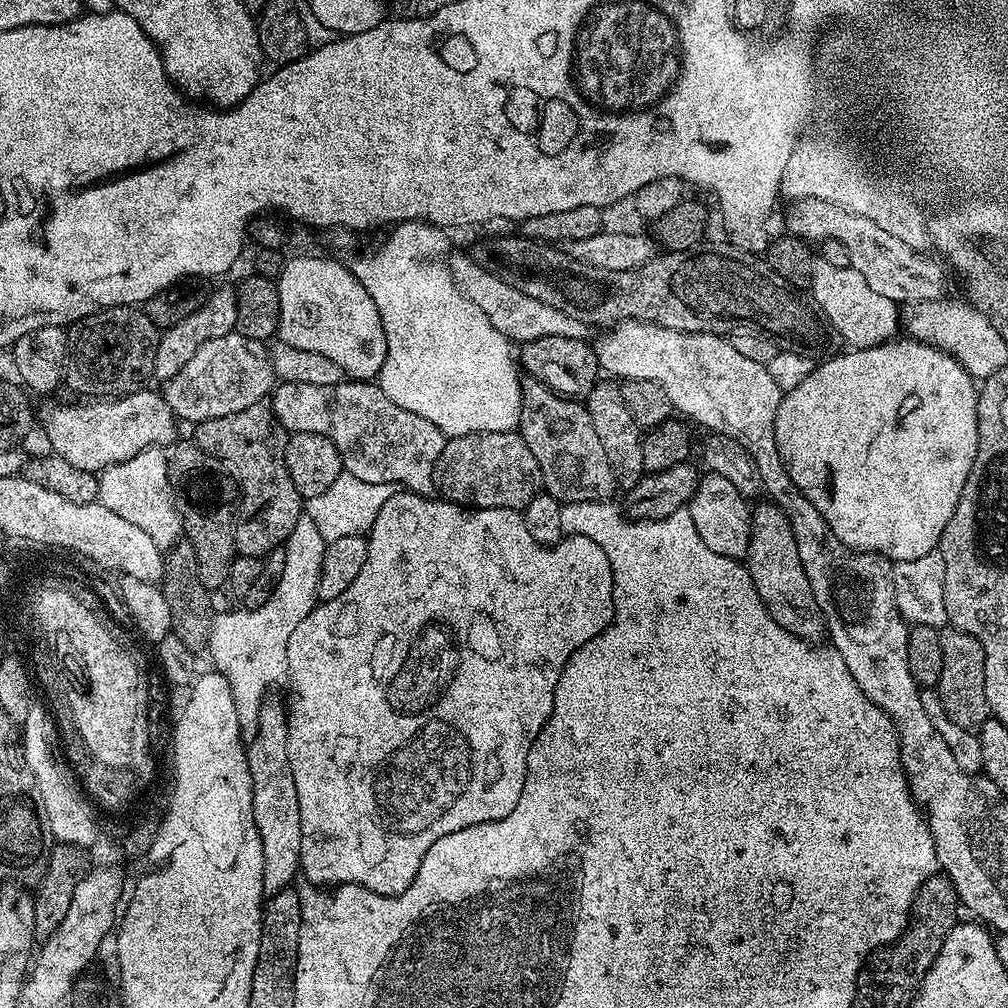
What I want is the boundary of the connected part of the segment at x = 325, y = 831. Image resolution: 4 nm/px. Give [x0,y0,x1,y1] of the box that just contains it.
[286,490,612,896]

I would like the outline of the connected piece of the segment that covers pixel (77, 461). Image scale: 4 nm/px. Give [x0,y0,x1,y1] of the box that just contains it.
[44,391,178,474]

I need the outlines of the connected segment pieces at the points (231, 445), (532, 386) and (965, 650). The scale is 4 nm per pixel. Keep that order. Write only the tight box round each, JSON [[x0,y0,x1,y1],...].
[[194,402,302,558],[519,375,618,504],[934,626,990,729]]

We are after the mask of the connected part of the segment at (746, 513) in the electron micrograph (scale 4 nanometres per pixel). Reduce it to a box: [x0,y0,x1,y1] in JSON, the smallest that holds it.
[686,472,752,561]

